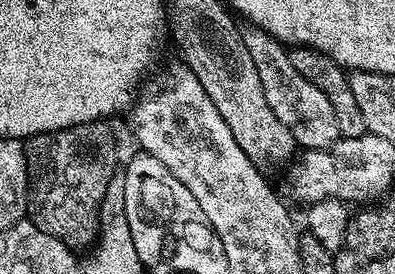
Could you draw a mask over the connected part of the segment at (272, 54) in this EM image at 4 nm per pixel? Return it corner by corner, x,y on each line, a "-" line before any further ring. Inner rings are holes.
254,25
248,26
243,31
243,40
249,45
249,51
253,53
253,61
261,73
263,80
269,80
271,107
277,113
281,122
291,130
296,144
305,149
326,149
339,142
339,122
341,116
334,105
313,85
313,81
307,81
291,64
291,56
288,48
274,39
267,31

